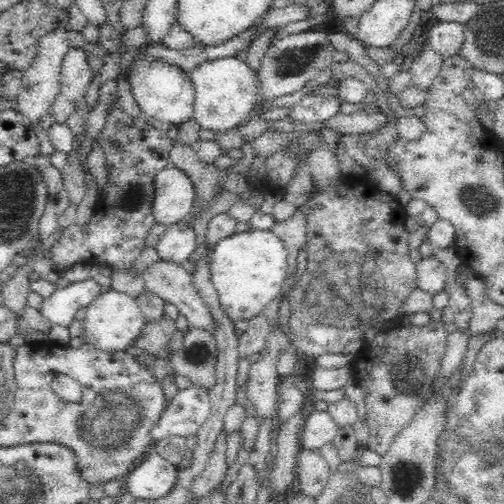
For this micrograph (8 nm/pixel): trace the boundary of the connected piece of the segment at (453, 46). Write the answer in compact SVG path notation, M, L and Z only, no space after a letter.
M448 20L438 21L430 28L427 44L440 56L458 55L465 38L465 25Z

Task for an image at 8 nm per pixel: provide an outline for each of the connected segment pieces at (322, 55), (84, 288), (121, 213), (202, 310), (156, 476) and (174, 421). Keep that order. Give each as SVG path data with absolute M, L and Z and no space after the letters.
M318 30L300 31L274 39L262 56L260 68L257 71L261 96L266 100L274 101L276 98L300 90L318 72L322 72L335 62L334 52L336 52L336 49L328 38L328 34Z
M92 278L70 283L44 298L39 312L50 321L54 330L65 330L74 320L76 311L83 306L87 307L102 291L100 284Z
M119 109L110 110L98 145L105 154L108 182L92 218L85 225L74 223L67 226L52 246L51 260L58 274L66 272L76 262L91 266L104 264L112 270L129 269L145 248L148 230L156 224L152 215L154 180L170 162L173 141L168 133L152 126L146 117L135 118Z
M158 260L142 273L146 290L172 303L186 316L189 325L213 334L215 324L211 312L194 286L193 276L186 270L185 264Z
M150 450L145 458L134 467L123 479L126 481L124 491L129 491L136 499L156 500L170 494L172 486L176 484L179 466L169 463L160 454Z
M191 384L188 388L179 390L167 404L156 426L150 430L150 439L156 442L170 435L196 435L210 412L208 389Z

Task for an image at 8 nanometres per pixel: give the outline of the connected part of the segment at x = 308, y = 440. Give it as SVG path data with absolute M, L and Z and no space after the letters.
M315 410L303 420L299 438L300 449L319 450L325 444L331 444L334 436L341 429L334 419L326 412Z

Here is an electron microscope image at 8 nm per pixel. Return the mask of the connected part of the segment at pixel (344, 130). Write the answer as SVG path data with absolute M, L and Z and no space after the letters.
M360 110L352 114L338 113L336 116L324 121L324 128L333 129L343 135L365 134L369 135L386 126L387 115L379 113L361 113Z

